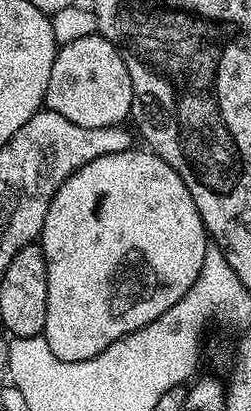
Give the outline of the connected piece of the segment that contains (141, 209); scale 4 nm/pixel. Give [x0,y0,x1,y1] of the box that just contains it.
[40,148,208,362]

